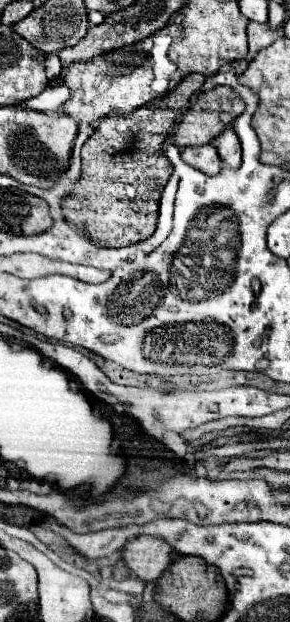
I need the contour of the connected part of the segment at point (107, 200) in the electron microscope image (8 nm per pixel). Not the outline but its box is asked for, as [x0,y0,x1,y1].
[63,73,205,247]

